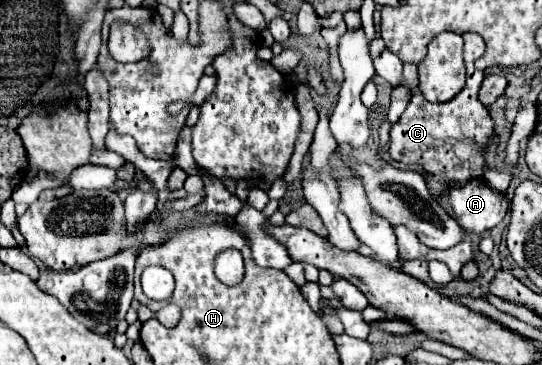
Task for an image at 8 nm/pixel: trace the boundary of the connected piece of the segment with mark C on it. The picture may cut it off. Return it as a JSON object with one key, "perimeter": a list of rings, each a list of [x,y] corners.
{"perimeter":[[[464,33],[464,61],[466,61],[466,85],[446,103],[430,103],[414,89],[412,99],[402,113],[400,121],[390,129],[390,157],[402,163],[420,163],[424,171],[432,173],[426,179],[430,193],[436,197],[452,183],[466,183],[468,179],[482,177],[482,147],[494,133],[494,123],[486,107],[478,99],[484,71],[474,67],[474,61],[484,55],[484,39],[474,33]]]}

